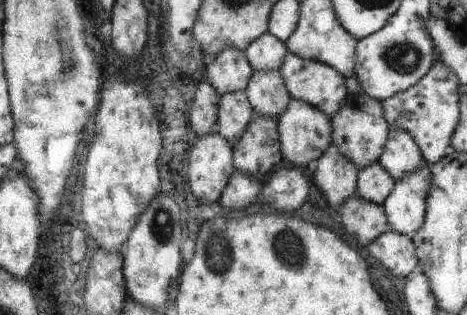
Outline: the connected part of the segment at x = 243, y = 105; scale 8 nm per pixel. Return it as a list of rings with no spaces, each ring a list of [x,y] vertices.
[[[244,91],[220,96],[215,130],[225,137],[233,148],[252,121],[254,114]]]

